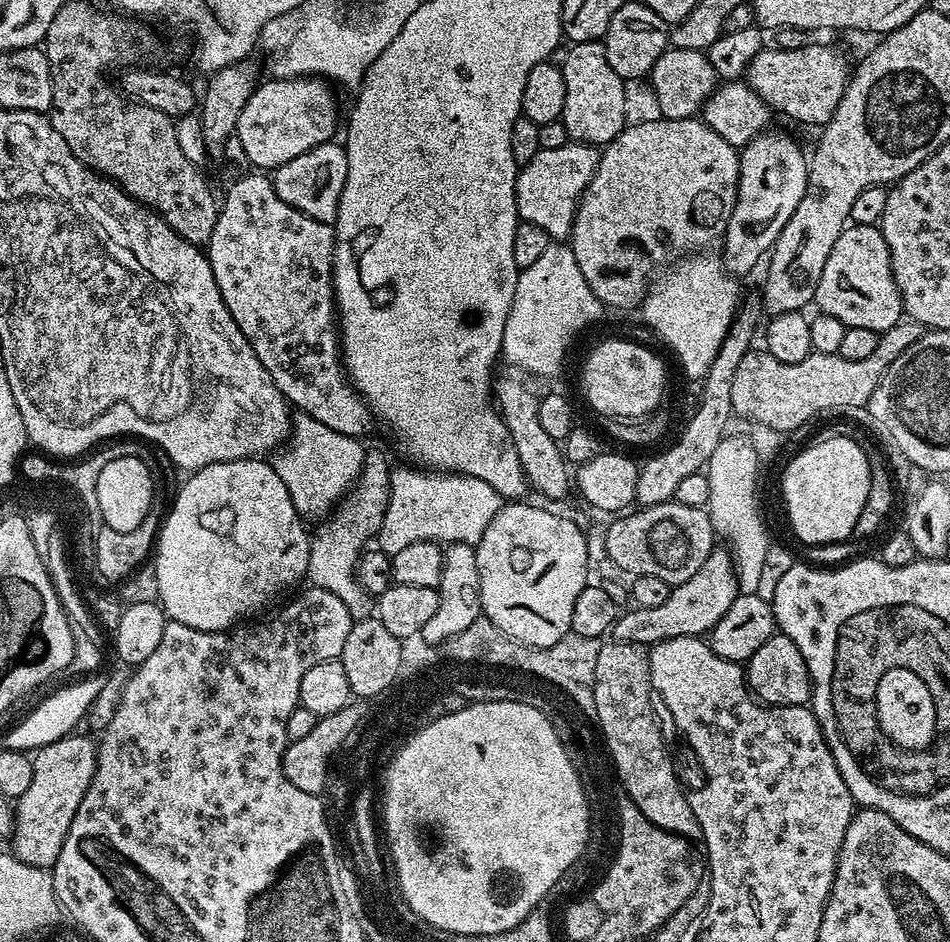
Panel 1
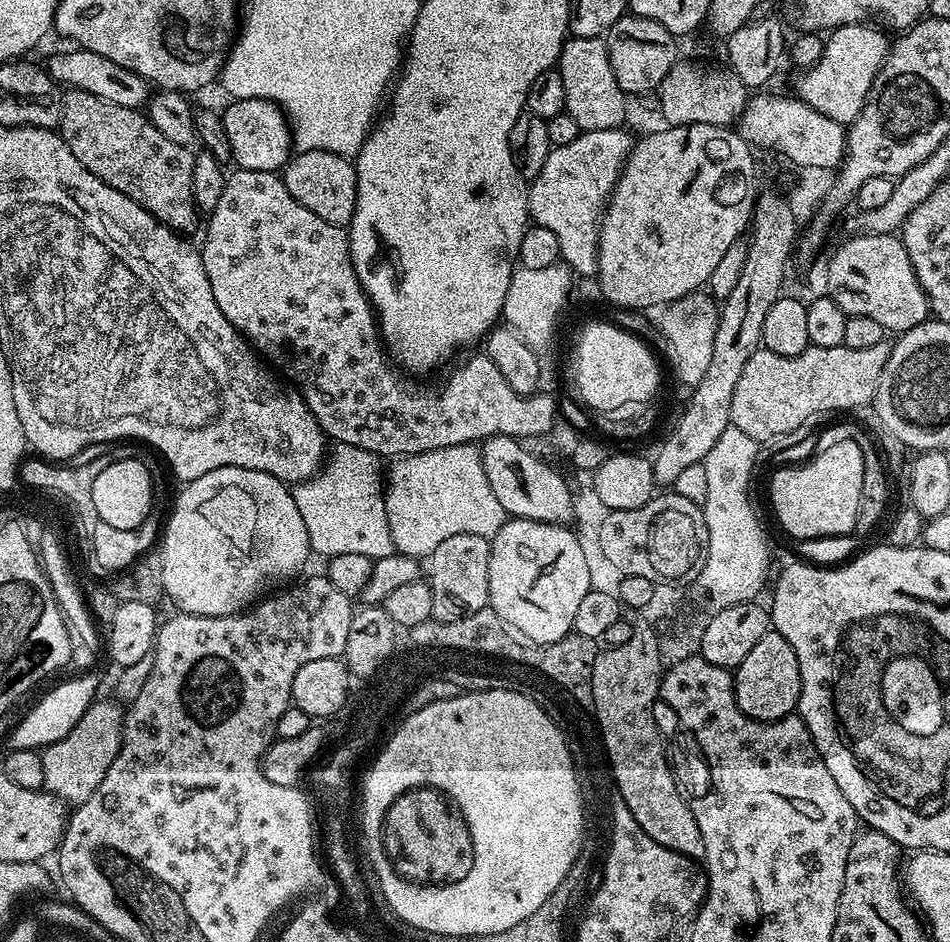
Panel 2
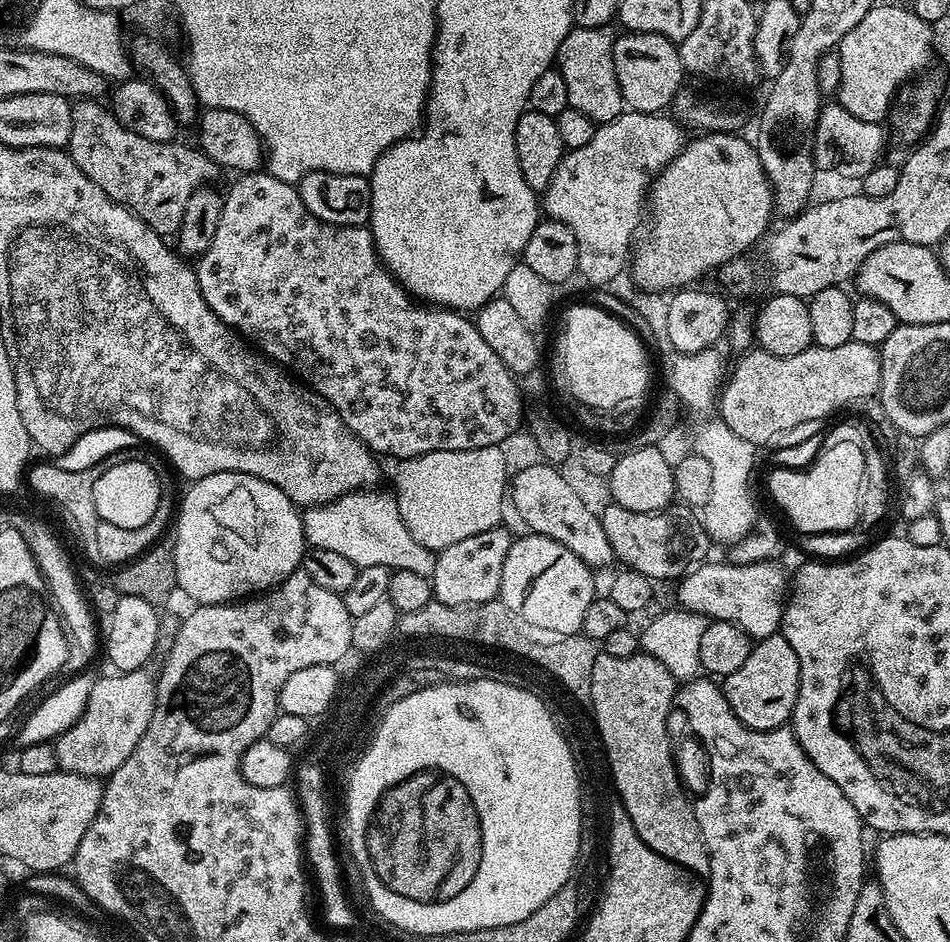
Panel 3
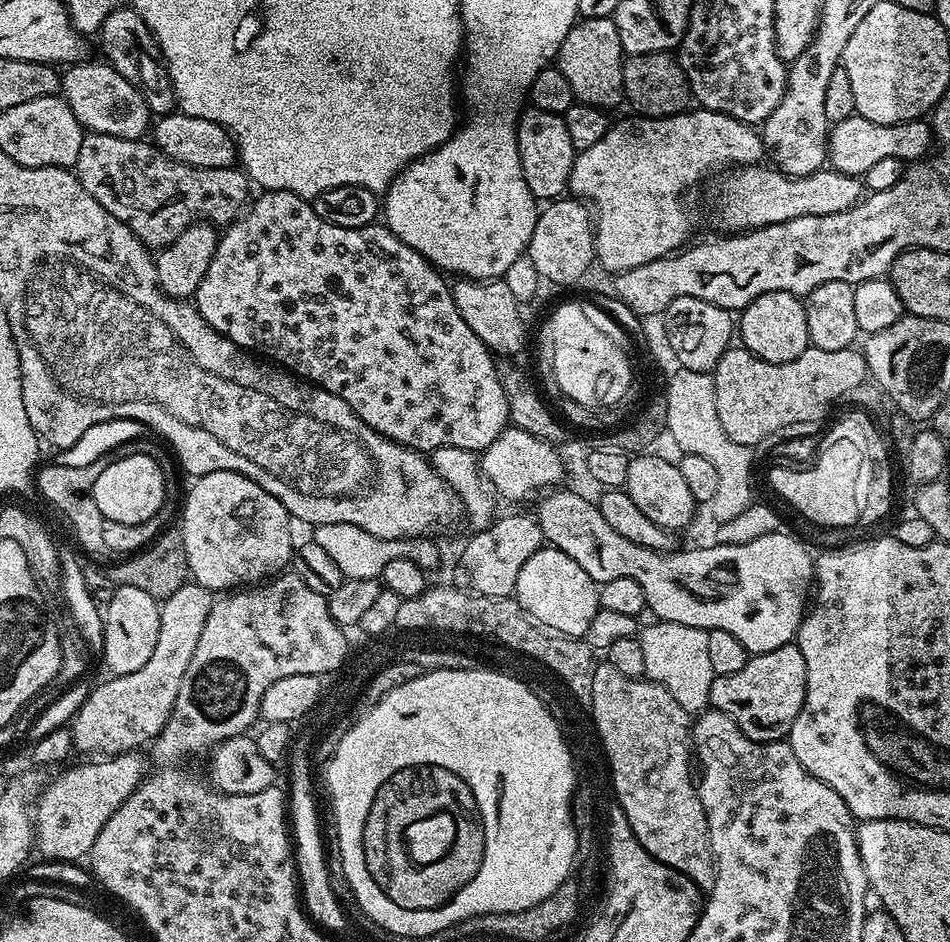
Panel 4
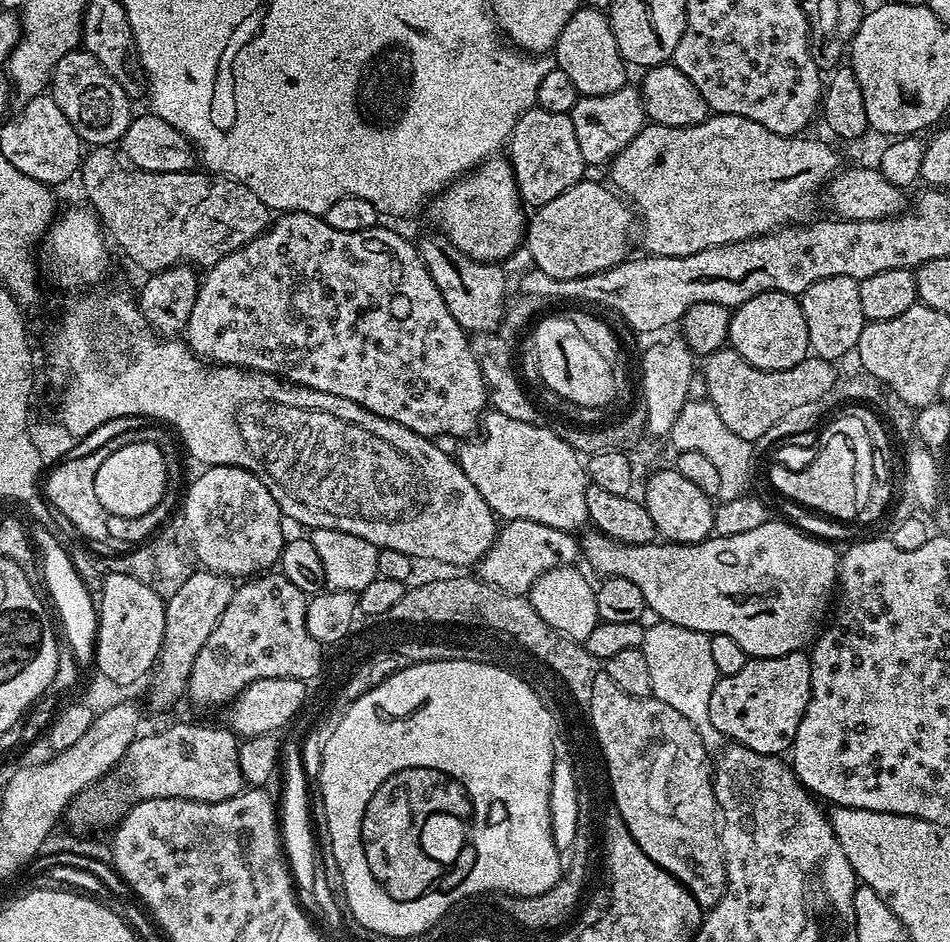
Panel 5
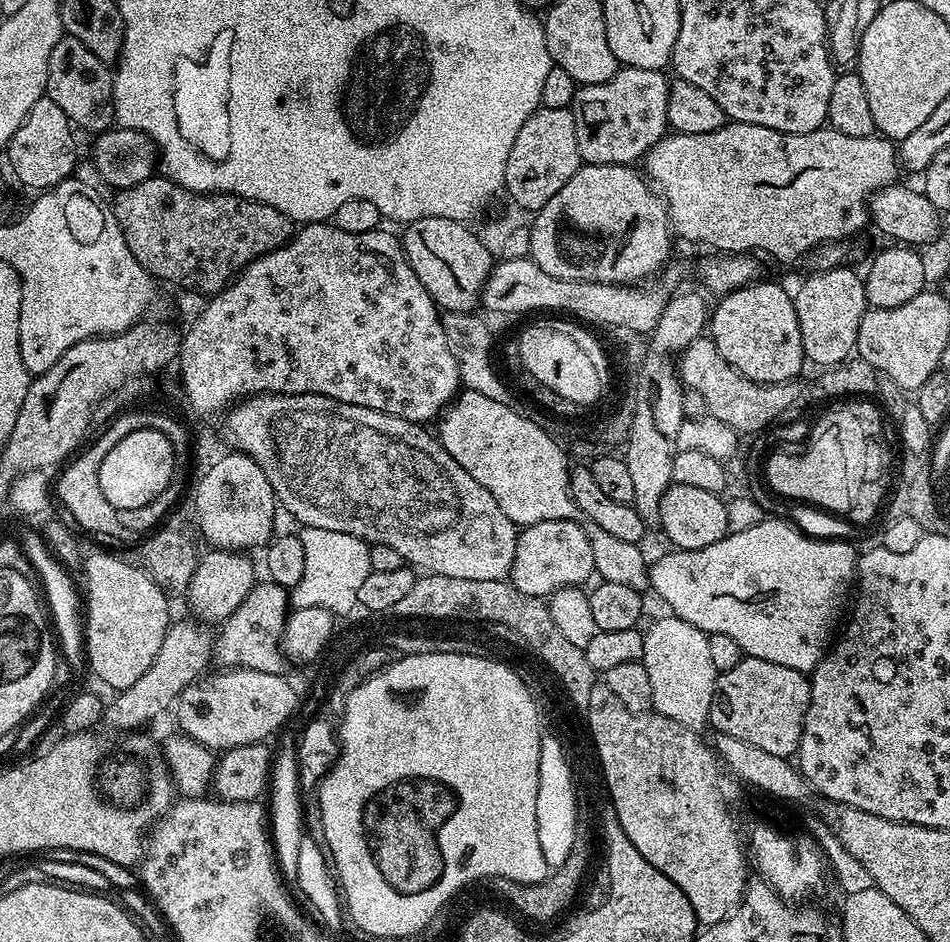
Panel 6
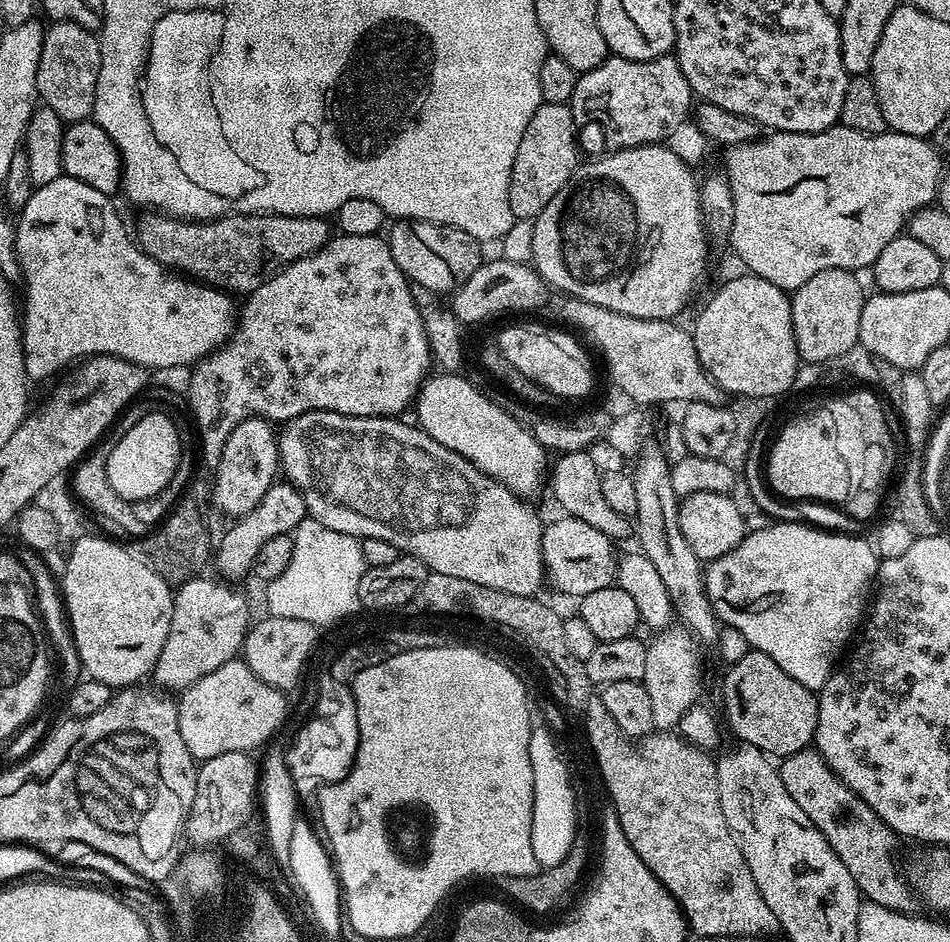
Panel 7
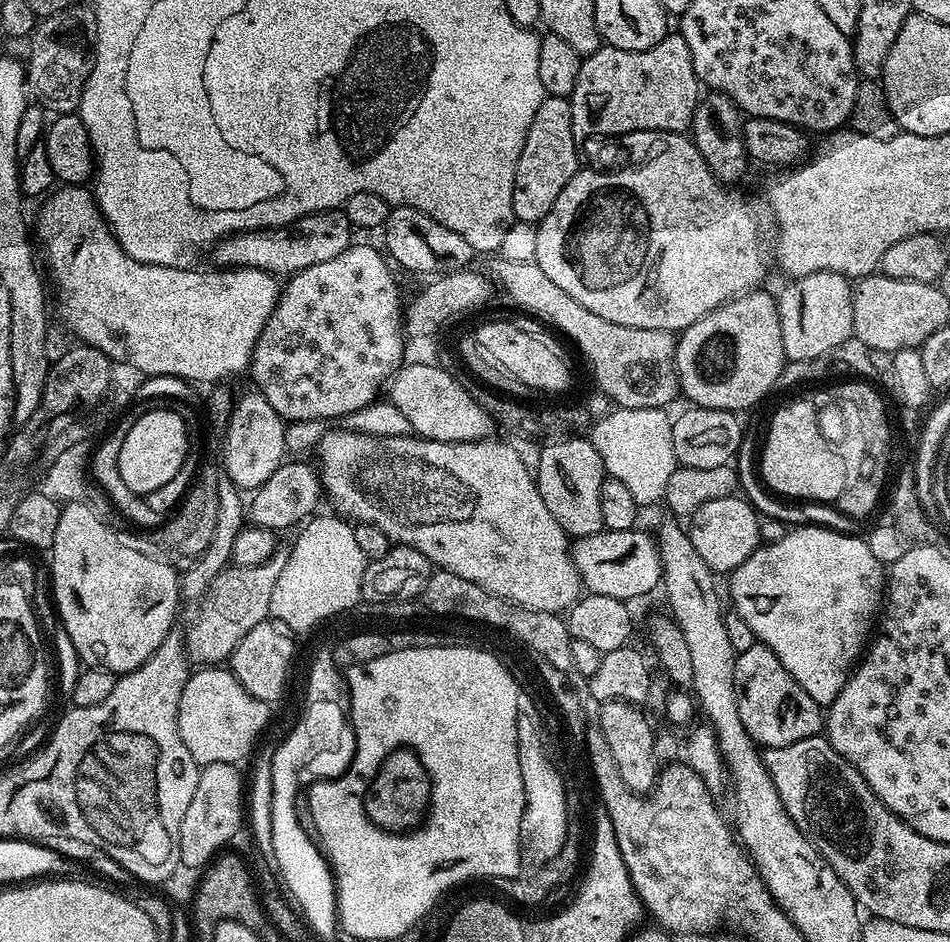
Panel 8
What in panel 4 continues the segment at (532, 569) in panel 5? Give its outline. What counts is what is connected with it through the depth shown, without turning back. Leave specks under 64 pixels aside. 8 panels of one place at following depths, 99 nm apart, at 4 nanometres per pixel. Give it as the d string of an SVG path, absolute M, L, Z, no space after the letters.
M531 515L504 516L493 519L487 528L471 533L460 556L460 568L468 579L467 587L482 596L512 596L518 582L518 570L526 566L526 558L545 543L540 524Z

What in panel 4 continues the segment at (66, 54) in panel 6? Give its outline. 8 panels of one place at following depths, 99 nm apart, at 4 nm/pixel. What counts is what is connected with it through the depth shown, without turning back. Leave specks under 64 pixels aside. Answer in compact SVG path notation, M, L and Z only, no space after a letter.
M89 58L63 69L62 95L70 110L74 110L74 118L78 118L81 128L98 134L127 140L147 137L154 115L147 106L146 98L107 62L95 64L94 60Z

